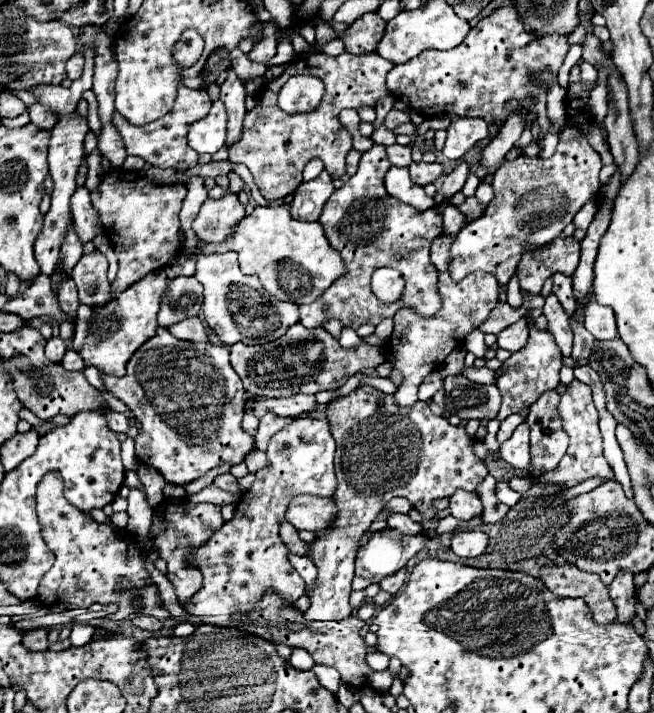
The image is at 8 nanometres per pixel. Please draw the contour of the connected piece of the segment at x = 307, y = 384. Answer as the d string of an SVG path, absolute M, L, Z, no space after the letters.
M300 322L294 324L294 326L290 326L290 330L282 338L278 338L274 342L268 342L268 344L262 344L262 346L246 346L246 344L238 342L230 350L232 350L230 352L230 364L236 370L236 374L242 378L244 390L248 394L266 396L266 398L286 398L286 396L292 396L292 394L318 394L322 390L336 390L352 374L356 374L358 370L362 370L362 368L374 368L374 366L378 366L380 362L386 360L386 356L382 354L382 350L378 346L362 344L356 350L346 350L324 328L308 330Z

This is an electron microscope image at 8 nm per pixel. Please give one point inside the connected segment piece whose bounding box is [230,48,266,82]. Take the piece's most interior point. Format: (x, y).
(242, 66)

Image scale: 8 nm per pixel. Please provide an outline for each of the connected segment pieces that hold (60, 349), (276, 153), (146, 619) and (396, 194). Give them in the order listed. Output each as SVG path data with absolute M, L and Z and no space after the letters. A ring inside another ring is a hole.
M60 336L50 338L50 340L46 342L46 358L48 358L50 362L60 362L62 356L64 356L64 352L66 352L66 344L64 344L64 340L62 340Z
M322 52L310 54L308 58L296 58L286 64L284 74L270 80L262 94L256 98L256 106L244 118L244 130L240 142L228 150L230 162L244 164L252 176L254 184L260 188L260 194L266 200L276 200L288 196L300 182L304 166L320 158L326 166L326 172L336 180L346 172L346 154L352 150L352 134L338 120L338 114L344 109L357 109L360 106L376 106L380 98L388 94L386 72L394 66L392 62L380 58L376 52L368 54L350 54L342 52L338 56L328 56ZM294 74L312 74L325 84L325 93L314 112L286 114L278 108L276 98L284 82Z
M142 614L134 616L132 618L132 624L138 626L138 628L144 628L144 630L160 630L162 628L162 622L160 620L156 620L152 616L142 616Z
M392 166L388 172L386 172L386 178L384 178L384 184L386 184L386 190L392 198L416 208L416 210L428 210L432 208L432 198L426 196L424 188L414 184L410 180L410 174L408 174L408 168L398 168L398 166Z

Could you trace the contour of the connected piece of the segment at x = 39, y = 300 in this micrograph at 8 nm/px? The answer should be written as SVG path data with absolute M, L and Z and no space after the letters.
M40 274L22 296L8 300L4 304L4 312L18 314L24 320L30 320L34 316L40 316L40 318L46 316L48 320L52 320L56 324L60 324L64 320L76 322L76 318L68 318L68 314L62 314L58 300L50 286L50 276L44 276L44 274Z

